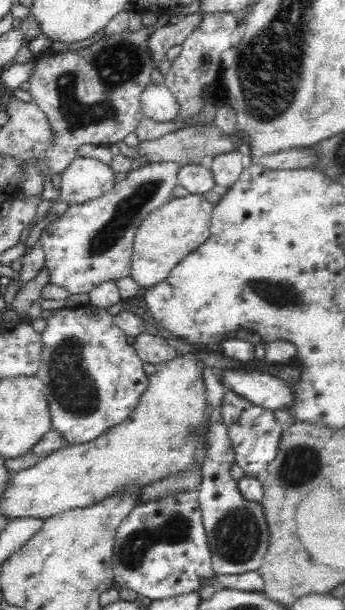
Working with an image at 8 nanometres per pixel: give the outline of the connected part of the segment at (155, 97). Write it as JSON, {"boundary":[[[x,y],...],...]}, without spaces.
{"boundary":[[[148,84],[140,94],[144,118],[154,122],[174,122],[178,114],[178,102],[166,84]]]}

